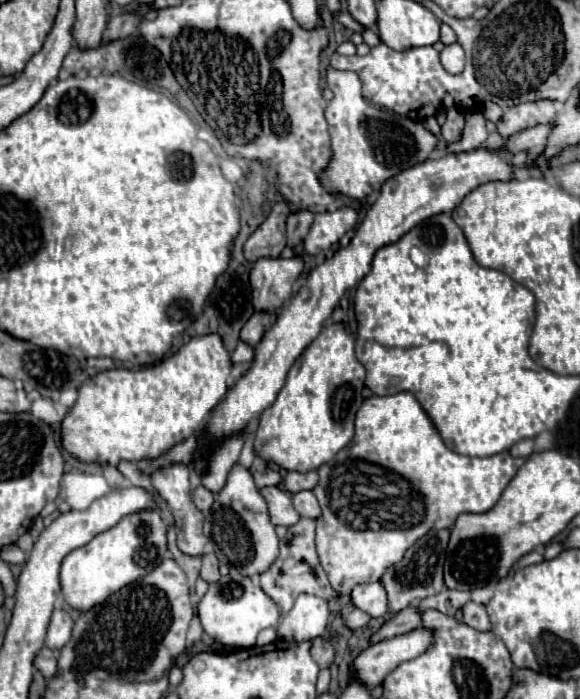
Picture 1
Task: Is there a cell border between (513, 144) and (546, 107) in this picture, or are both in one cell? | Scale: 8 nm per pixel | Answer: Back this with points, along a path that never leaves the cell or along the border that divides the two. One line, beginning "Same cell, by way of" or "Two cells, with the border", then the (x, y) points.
Two cells, with the border (505, 140), (508, 140), (512, 135), (514, 135), (514, 133), (519, 133), (520, 131), (531, 129), (536, 125), (541, 125), (552, 121)

